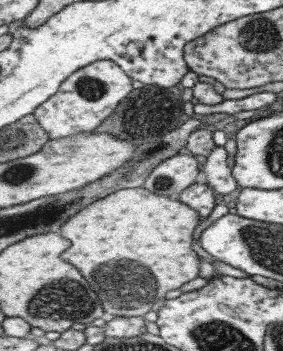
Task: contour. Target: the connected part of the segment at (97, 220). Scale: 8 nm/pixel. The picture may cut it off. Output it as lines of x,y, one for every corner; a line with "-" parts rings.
143,186
119,190
83,208
61,228
61,234
73,242
71,248
65,250
63,260
79,268
91,290
101,299
102,310
107,317
144,315
148,311
159,310
171,290
177,290
185,282
200,276
201,255
193,238
197,226
199,212
178,198
153,194

